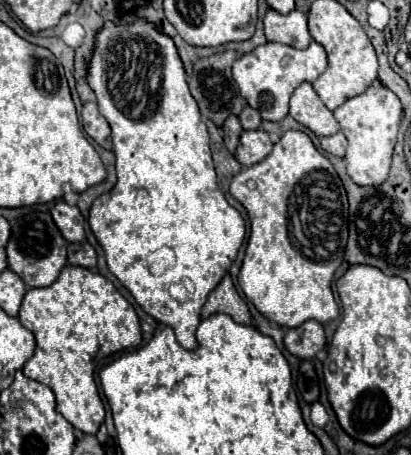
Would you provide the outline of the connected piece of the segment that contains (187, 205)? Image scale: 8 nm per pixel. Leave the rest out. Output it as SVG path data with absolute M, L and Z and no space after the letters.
M136 18L132 24L104 22L96 34L94 52L86 70L100 114L112 128L118 174L116 186L92 202L88 216L90 228L104 248L110 272L128 288L142 310L158 322L172 326L182 348L196 348L194 332L200 324L200 308L208 292L216 288L234 262L246 226L218 188L208 130L188 90L184 64L170 36L160 32L154 22Z

